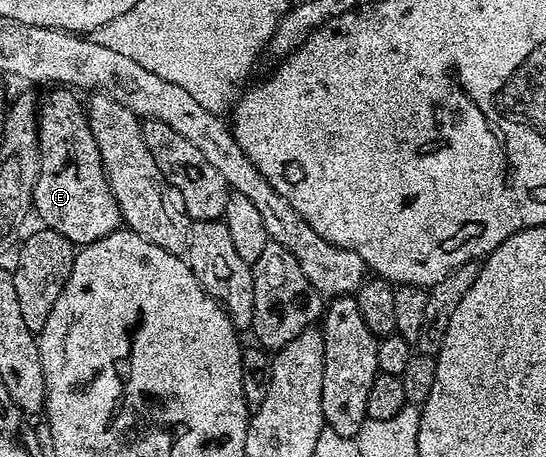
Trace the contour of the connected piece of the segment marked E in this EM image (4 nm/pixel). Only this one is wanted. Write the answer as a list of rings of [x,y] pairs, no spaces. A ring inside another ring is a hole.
[[[52,88],[38,106],[40,116],[40,171],[34,184],[32,205],[35,217],[40,217],[47,229],[66,236],[73,246],[89,246],[92,242],[110,236],[121,229],[122,219],[118,200],[110,190],[106,180],[106,172],[102,168],[102,156],[98,156],[98,144],[94,144],[94,132],[90,132],[86,106],[83,101],[75,98],[77,95],[68,88]]]

